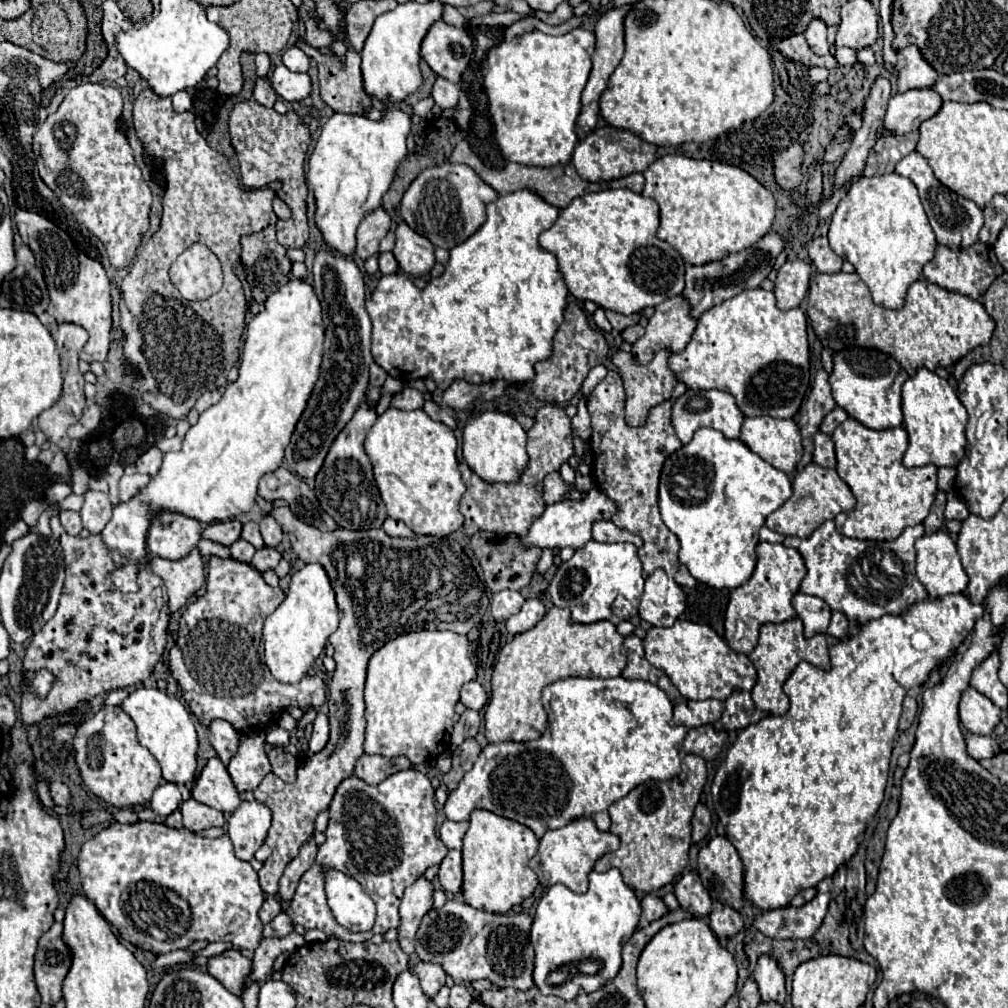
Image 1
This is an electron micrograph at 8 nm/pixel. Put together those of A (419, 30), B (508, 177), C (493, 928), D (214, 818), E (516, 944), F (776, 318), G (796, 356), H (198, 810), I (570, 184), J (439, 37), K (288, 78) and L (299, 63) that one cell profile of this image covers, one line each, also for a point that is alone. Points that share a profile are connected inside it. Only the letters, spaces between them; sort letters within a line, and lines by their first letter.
A
B I
C E
D H
F G
J
K
L

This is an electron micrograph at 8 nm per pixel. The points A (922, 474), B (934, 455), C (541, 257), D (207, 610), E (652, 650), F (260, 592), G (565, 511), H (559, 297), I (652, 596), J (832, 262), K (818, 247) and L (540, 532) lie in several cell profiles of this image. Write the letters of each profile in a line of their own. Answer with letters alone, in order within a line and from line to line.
A
B
C H
D F
E
G L
I
J K

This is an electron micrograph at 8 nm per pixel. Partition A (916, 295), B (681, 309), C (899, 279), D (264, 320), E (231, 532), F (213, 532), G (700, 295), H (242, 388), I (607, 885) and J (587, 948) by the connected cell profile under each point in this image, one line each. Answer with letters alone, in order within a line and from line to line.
A
B
C
D H
E F
G
I J

